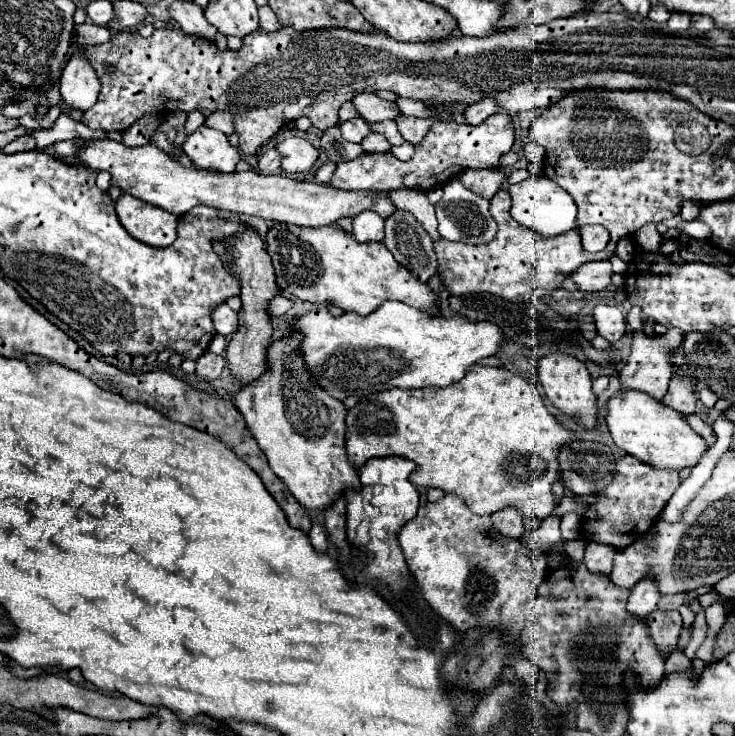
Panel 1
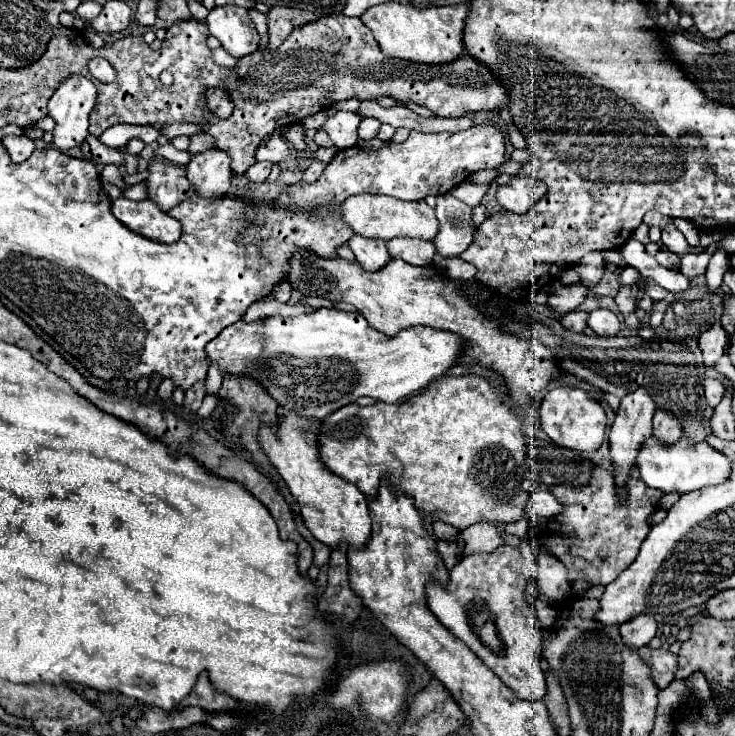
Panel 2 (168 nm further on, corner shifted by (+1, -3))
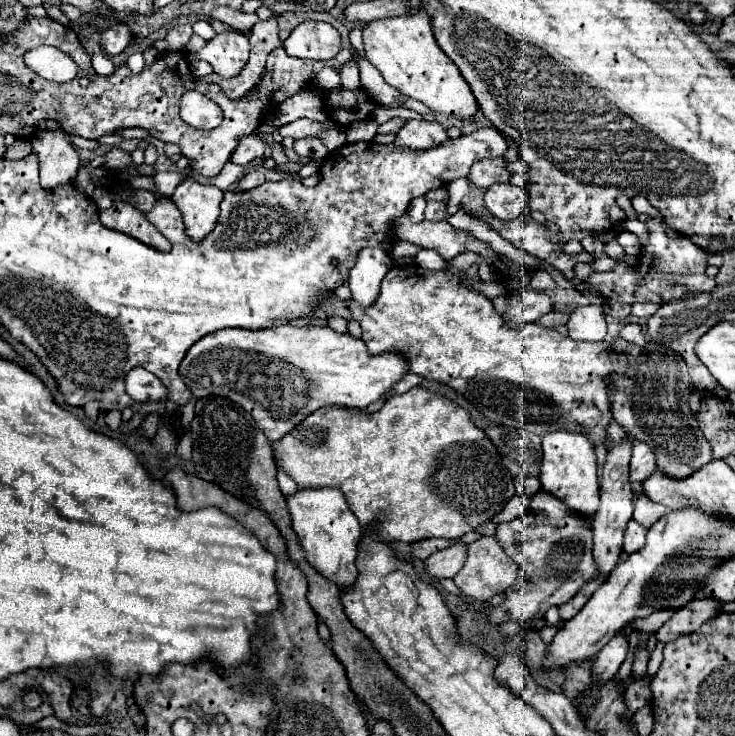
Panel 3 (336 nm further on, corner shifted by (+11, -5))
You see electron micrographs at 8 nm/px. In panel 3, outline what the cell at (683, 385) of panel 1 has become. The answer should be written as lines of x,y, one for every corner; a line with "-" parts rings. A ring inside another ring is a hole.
634,442
632,448
632,460
630,460
630,482
644,482
644,478
650,478
656,472
656,458
648,444

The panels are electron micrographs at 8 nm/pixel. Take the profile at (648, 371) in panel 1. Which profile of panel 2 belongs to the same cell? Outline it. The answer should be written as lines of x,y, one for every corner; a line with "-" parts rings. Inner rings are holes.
638,388
638,392
630,392
622,398
620,402
620,408
616,412
616,420
610,428
610,434
608,434
608,440
610,440
610,456
612,456
612,464
616,466
618,472
614,472
614,478
616,478
616,484
618,488
622,484
626,484
626,474
628,474
628,468
634,466
634,460
636,460
636,450
640,448
642,440
646,440
650,434
652,434
652,416
654,416
654,410
656,410
656,402
654,398
650,396
650,392
646,388

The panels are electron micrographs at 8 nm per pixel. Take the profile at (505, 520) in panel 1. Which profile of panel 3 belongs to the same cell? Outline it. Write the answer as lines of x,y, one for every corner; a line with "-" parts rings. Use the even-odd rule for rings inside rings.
456,544
450,546
446,550
440,550
436,554
432,554
424,566
426,566
426,574
436,578
436,580
444,580
444,578
454,578
460,568
464,566
466,560
466,544

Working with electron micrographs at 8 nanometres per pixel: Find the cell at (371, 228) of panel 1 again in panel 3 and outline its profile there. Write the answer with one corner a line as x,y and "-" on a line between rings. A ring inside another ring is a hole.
364,248
358,254
356,266
350,270
348,286
352,290
352,298
362,308
368,308
372,306
372,302
376,302
380,294
380,282
390,268
392,260
380,248

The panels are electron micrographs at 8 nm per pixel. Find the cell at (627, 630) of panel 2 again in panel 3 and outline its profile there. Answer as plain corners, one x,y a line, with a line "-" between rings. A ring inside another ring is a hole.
616,634
596,656
592,664
592,674
596,674
600,682
608,682
608,678
614,678
614,674
618,672
620,664
626,658
626,652
628,652
628,642
624,634

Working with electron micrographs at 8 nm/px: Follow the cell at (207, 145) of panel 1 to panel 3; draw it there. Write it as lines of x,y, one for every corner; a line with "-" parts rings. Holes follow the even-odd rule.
194,180
182,182
172,194
172,202
178,206
184,218
186,234
200,242
204,240
216,226
220,214
220,202
224,192
216,186
202,186

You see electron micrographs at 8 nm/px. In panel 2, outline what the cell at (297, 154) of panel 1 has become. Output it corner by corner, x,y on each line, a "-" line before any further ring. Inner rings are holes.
272,134
258,150
256,150
256,160
268,160
272,164
280,164
284,160
292,158
292,152
288,148
288,144
278,136

